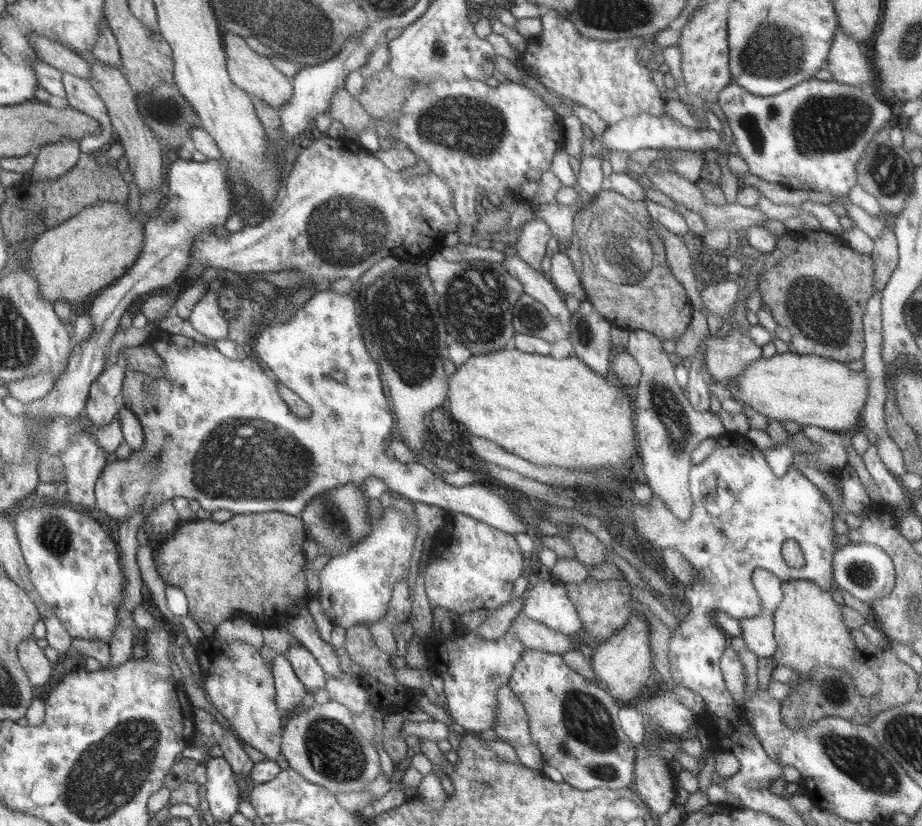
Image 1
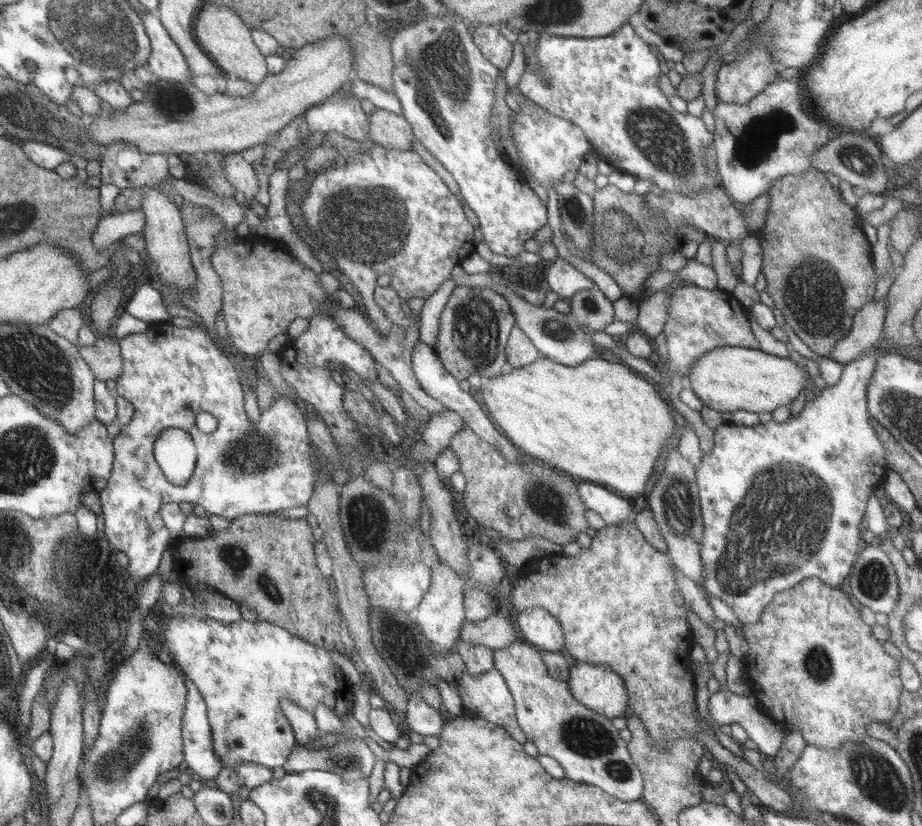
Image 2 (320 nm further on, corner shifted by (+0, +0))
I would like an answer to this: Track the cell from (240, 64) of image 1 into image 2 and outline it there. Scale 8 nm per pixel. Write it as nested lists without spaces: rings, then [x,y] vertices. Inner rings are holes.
[[[214,3],[204,4],[203,10],[196,17],[195,39],[203,47],[203,51],[225,72],[234,73],[238,78],[260,84],[270,74],[267,67],[267,56],[250,36],[250,26],[231,8]]]

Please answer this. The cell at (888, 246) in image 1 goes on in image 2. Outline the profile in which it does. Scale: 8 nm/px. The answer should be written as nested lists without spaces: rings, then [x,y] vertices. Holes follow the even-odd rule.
[[[886,298],[871,301],[853,317],[850,334],[836,344],[829,356],[843,366],[872,350],[883,338]]]

